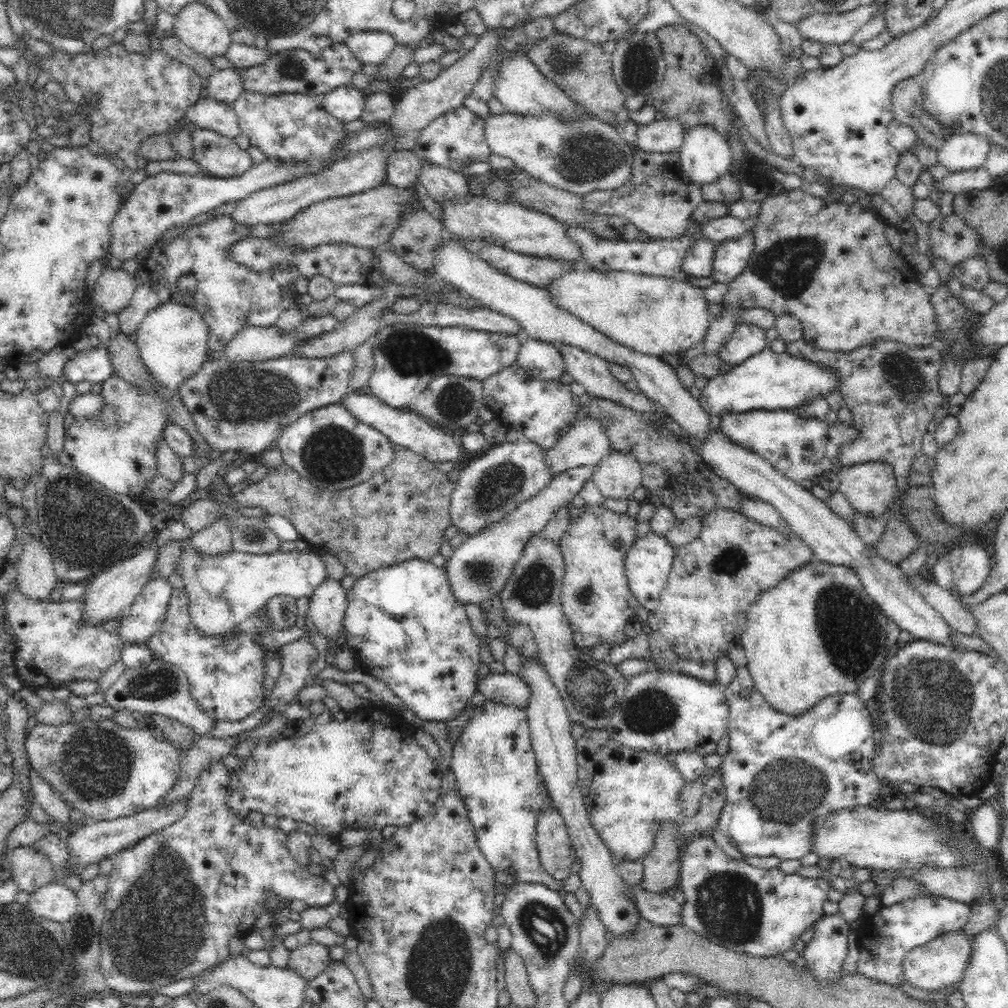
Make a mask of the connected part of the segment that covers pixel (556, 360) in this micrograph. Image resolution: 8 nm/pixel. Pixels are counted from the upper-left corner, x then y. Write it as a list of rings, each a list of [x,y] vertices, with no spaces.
[[[523,340],[517,363],[540,381],[560,380],[565,362],[553,343]]]

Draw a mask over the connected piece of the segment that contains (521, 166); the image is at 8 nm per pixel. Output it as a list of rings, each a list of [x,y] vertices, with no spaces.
[[[508,111],[487,114],[484,118],[484,136],[490,154],[510,158],[518,170],[578,196],[596,190],[613,190],[630,179],[632,146],[628,145],[610,123],[598,117],[564,123],[554,113],[517,115]]]

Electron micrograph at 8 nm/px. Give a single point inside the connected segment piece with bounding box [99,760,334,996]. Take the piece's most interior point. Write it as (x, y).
(176, 897)

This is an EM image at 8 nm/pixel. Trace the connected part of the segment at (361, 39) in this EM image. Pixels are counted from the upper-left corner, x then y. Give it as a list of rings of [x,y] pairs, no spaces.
[[[374,30],[352,32],[345,42],[364,65],[382,64],[397,45],[389,32]]]

